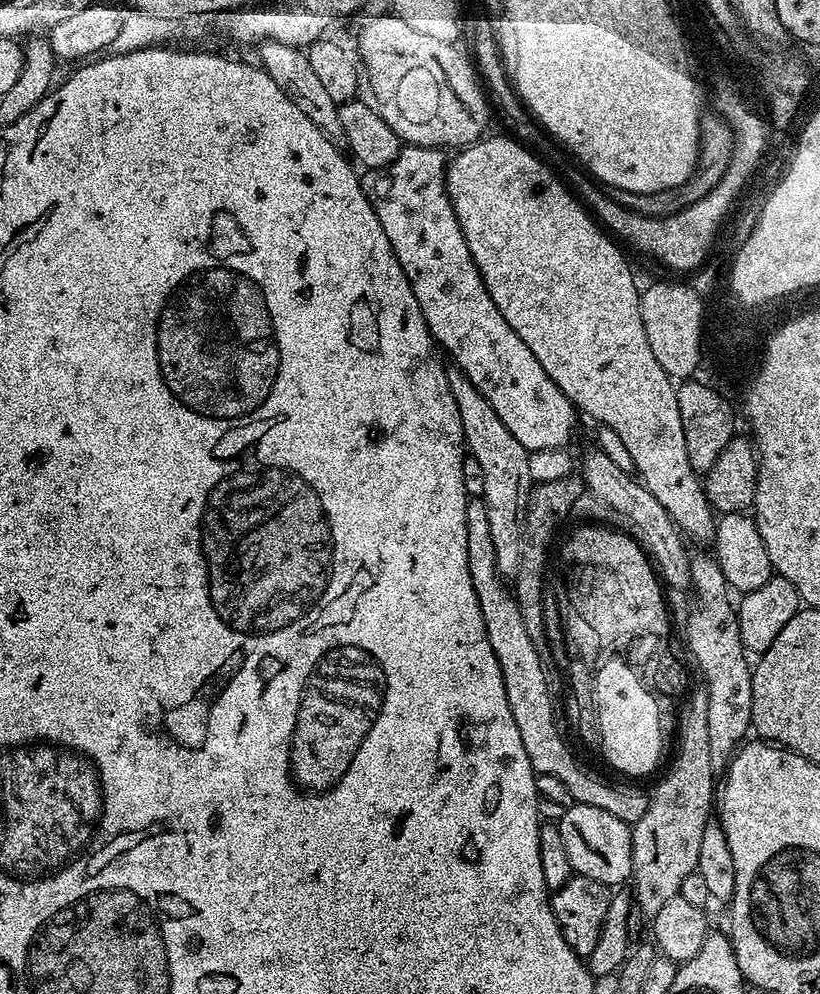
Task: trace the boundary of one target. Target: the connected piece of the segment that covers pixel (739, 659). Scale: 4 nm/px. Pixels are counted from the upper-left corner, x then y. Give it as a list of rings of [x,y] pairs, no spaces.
[[[711,555],[691,557],[690,574],[692,575],[691,591],[696,591],[696,605],[688,616],[688,625],[684,628],[684,640],[688,643],[688,652],[696,659],[700,672],[704,675],[702,688],[708,693],[707,703],[707,736],[710,738],[710,762],[716,774],[727,769],[728,761],[736,755],[738,745],[752,728],[752,670],[753,665],[748,664],[744,644],[738,634],[736,609],[733,601],[728,601],[729,586],[720,573],[720,567]]]

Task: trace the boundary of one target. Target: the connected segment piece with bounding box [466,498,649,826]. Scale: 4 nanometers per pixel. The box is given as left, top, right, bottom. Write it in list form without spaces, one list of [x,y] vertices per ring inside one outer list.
[[[480,498],[469,499],[466,506],[466,558],[470,566],[470,582],[474,586],[474,594],[478,594],[482,622],[486,622],[486,638],[490,642],[490,650],[494,650],[494,658],[498,658],[502,682],[506,686],[506,702],[510,702],[510,714],[514,714],[514,723],[518,726],[518,735],[522,737],[522,747],[526,750],[532,771],[537,776],[550,774],[558,778],[558,782],[570,790],[575,803],[598,806],[598,810],[606,810],[614,814],[614,818],[622,818],[622,822],[633,826],[647,810],[649,793],[639,792],[636,788],[619,788],[596,776],[587,776],[556,729],[552,692],[548,689],[548,676],[544,673],[547,672],[546,665],[538,658],[534,642],[530,642],[530,634],[526,630],[526,622],[522,622],[522,610],[518,610],[515,595],[509,589],[508,592],[504,589],[505,581],[494,558],[494,542],[490,542],[486,506]]]

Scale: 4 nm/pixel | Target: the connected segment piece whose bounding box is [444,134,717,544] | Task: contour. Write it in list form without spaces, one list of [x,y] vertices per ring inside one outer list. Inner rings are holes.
[[[488,134],[477,140],[475,144],[459,149],[453,155],[456,157],[453,160],[451,157],[447,161],[444,181],[448,187],[448,197],[454,206],[454,214],[460,223],[462,234],[466,238],[466,246],[474,258],[474,266],[478,266],[486,290],[490,294],[490,298],[494,298],[494,306],[498,306],[502,318],[506,318],[506,322],[510,322],[510,330],[514,330],[514,334],[518,334],[518,338],[522,338],[522,342],[526,342],[526,346],[530,346],[530,354],[534,354],[534,358],[538,358],[538,366],[542,366],[542,370],[546,370],[546,374],[550,374],[554,386],[558,386],[558,390],[562,390],[562,394],[566,394],[566,398],[573,408],[579,410],[583,415],[585,412],[586,415],[593,416],[597,425],[610,426],[610,430],[614,430],[614,434],[618,434],[618,438],[622,438],[622,442],[630,454],[630,462],[635,475],[646,490],[658,498],[658,501],[665,507],[666,514],[670,516],[680,532],[689,541],[690,539],[697,540],[700,544],[706,543],[707,540],[708,543],[715,541],[717,517],[704,494],[701,477],[690,466],[690,454],[686,454],[686,434],[682,434],[682,417],[678,414],[678,398],[676,397],[674,380],[673,377],[666,374],[666,370],[662,370],[662,366],[658,366],[658,358],[654,358],[654,350],[650,350],[650,342],[646,342],[646,326],[642,326],[642,310],[640,309],[641,289],[636,288],[636,280],[632,277],[632,268],[628,265],[627,258],[620,253],[619,246],[621,247],[621,245],[593,219],[589,209],[583,203],[578,202],[577,197],[566,187],[565,181],[561,177],[560,181],[550,169],[544,168],[543,162],[534,153],[527,152],[526,149],[528,148],[519,139],[513,138],[511,135],[508,137]]]

